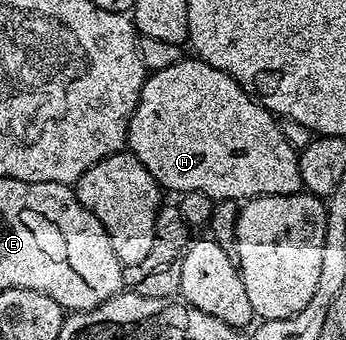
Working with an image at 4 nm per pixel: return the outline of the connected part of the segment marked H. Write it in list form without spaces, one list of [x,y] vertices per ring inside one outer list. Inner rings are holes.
[[[196,56],[182,57],[171,68],[154,70],[146,77],[129,121],[127,146],[165,192],[203,192],[215,200],[248,200],[265,194],[295,194],[302,189],[298,151],[284,138],[275,115],[257,99],[250,98],[227,72],[211,68],[211,64]]]

